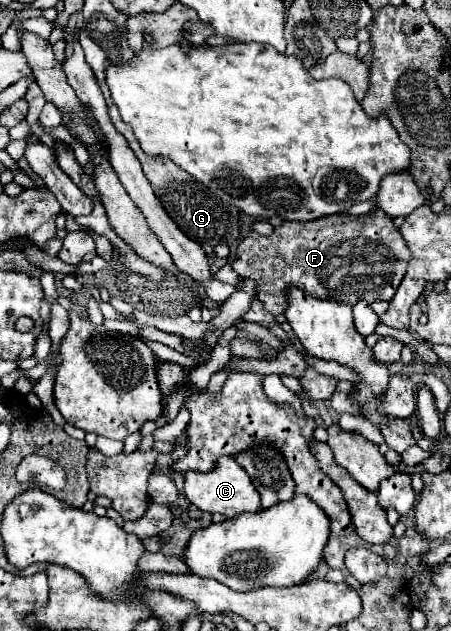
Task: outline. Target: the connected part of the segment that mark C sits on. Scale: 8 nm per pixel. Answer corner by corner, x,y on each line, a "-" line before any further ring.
223,456
215,462
215,470
203,472
187,472
185,474
185,496
187,500
205,512
219,512
225,518
235,518
241,512
259,512
261,498
255,486
251,486
251,478
247,478
245,470
233,460
233,456

